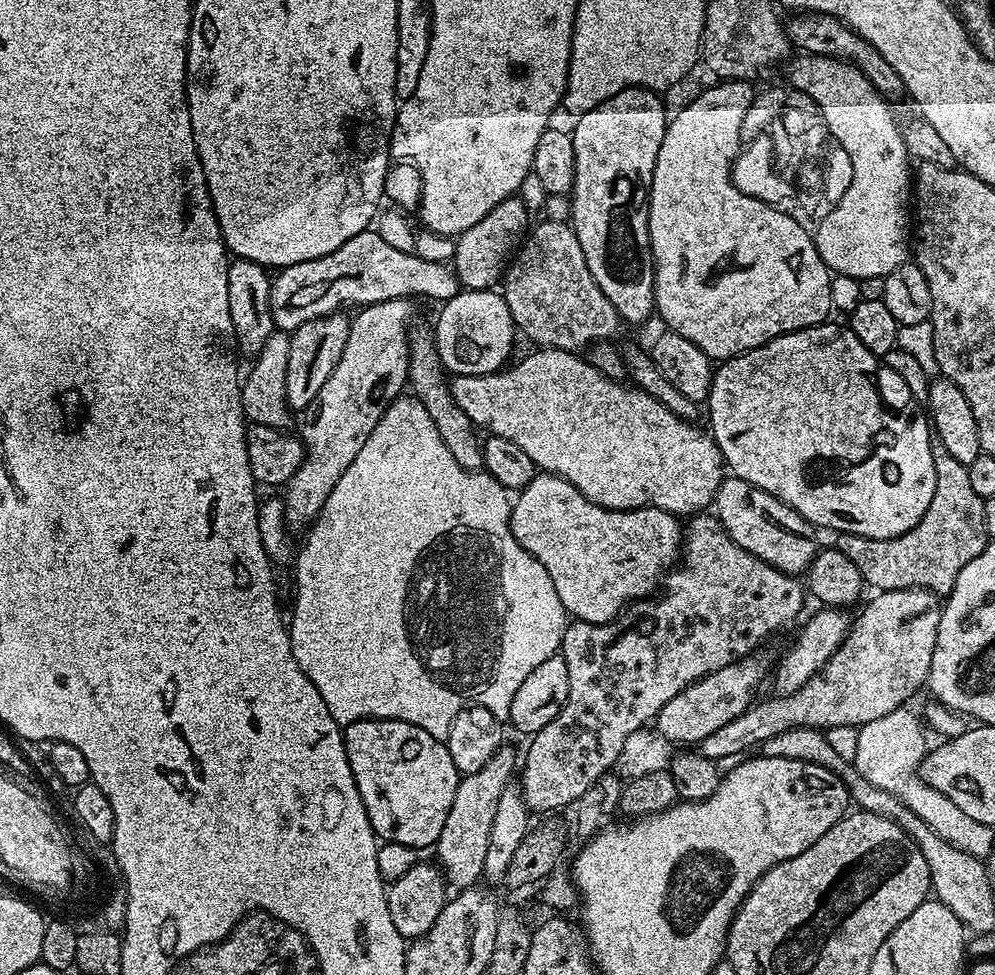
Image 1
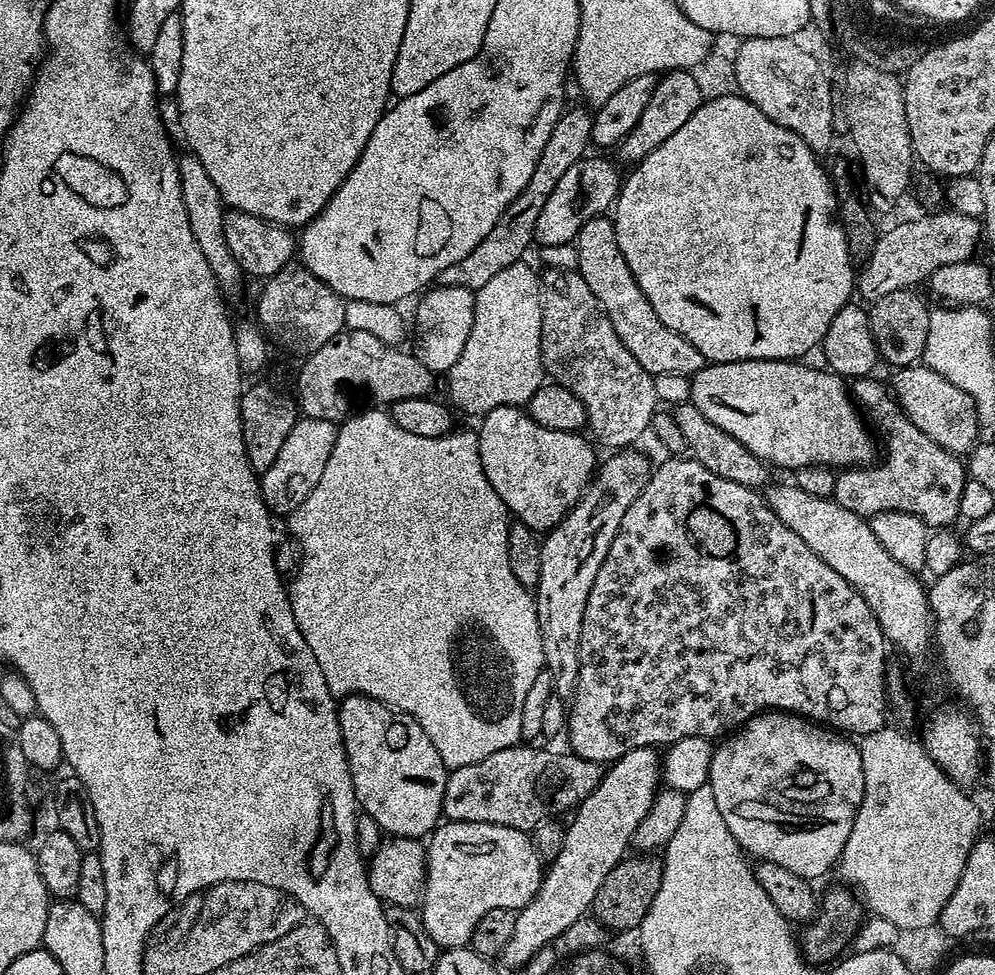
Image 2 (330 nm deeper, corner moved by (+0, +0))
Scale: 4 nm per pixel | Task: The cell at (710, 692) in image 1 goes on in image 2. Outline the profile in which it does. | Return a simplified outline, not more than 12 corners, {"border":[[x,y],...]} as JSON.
{"border":[[517,746],[451,769],[448,820],[531,833],[604,777],[571,751]]}

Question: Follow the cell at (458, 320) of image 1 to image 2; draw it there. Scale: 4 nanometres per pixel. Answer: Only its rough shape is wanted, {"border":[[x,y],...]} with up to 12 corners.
{"border":[[432,286],[415,301],[414,355],[447,374],[474,324],[476,293]]}

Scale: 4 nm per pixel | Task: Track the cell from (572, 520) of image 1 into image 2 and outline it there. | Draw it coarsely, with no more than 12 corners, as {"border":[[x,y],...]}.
{"border":[[520,406],[484,414],[476,438],[509,513],[548,533],[598,467],[576,432]]}

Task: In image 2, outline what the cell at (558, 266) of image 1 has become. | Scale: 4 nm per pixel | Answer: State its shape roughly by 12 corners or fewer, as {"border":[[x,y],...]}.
{"border":[[580,273],[539,277],[544,371],[591,439],[653,427],[653,376]]}

